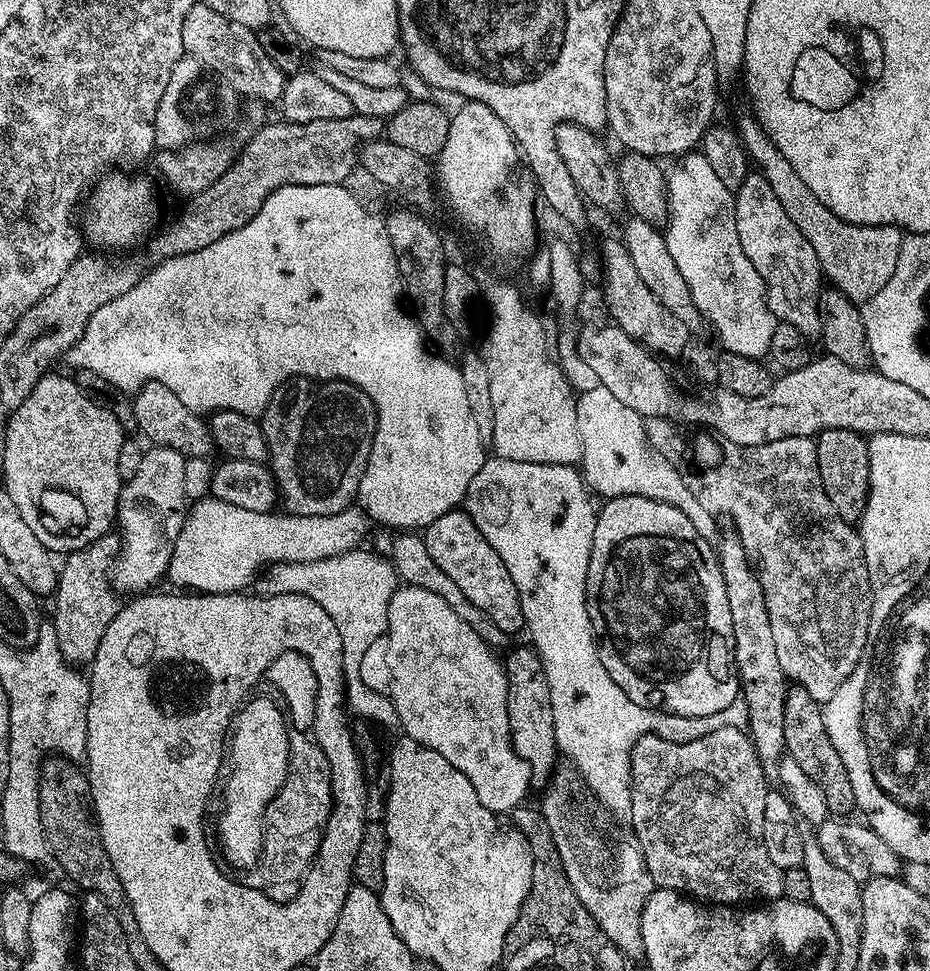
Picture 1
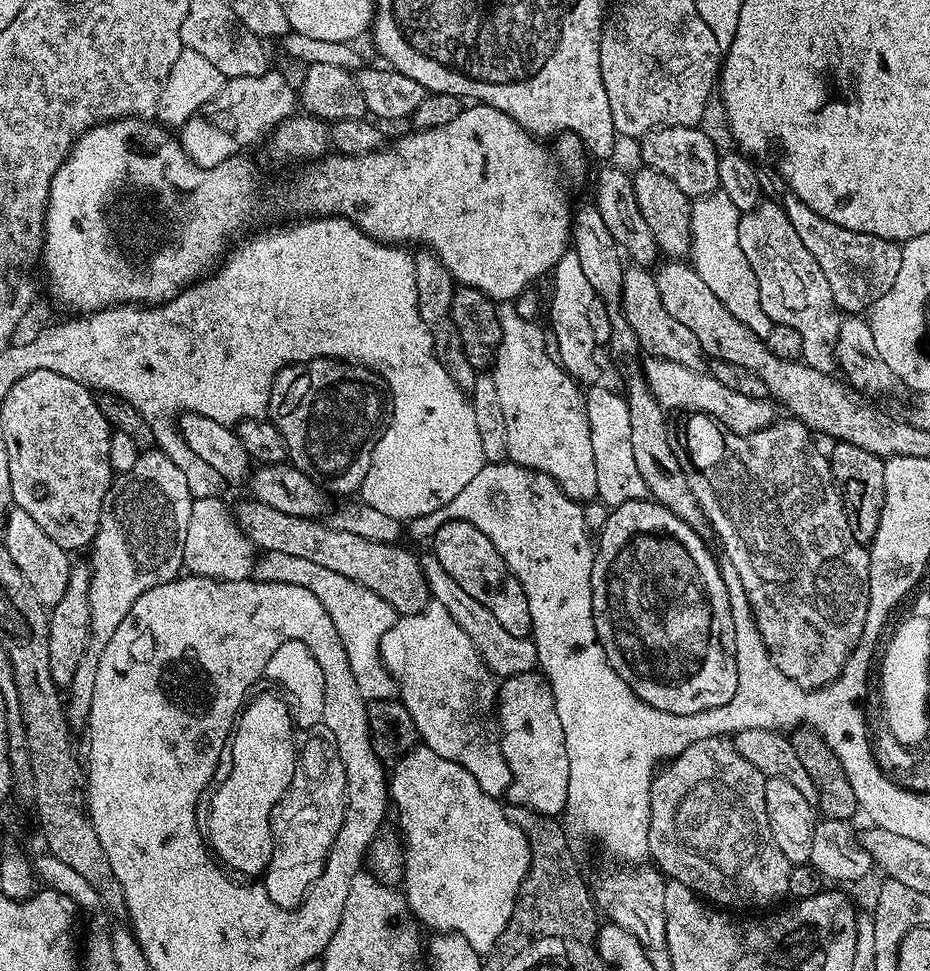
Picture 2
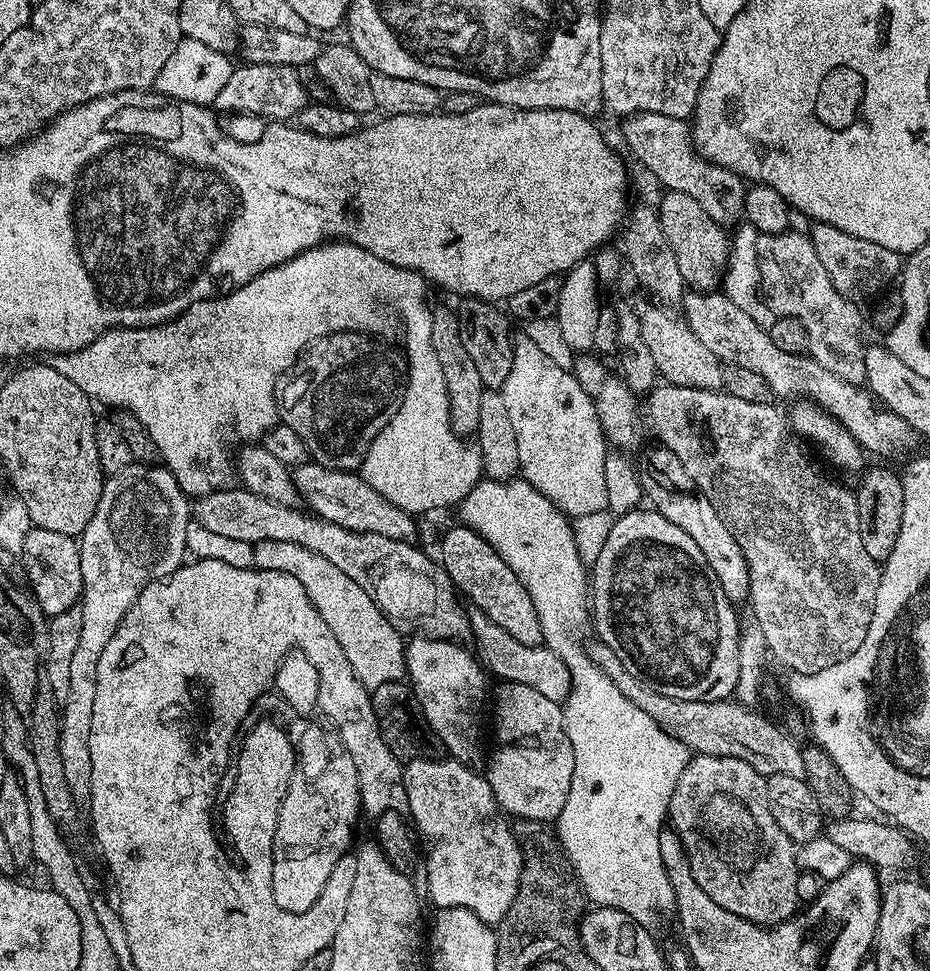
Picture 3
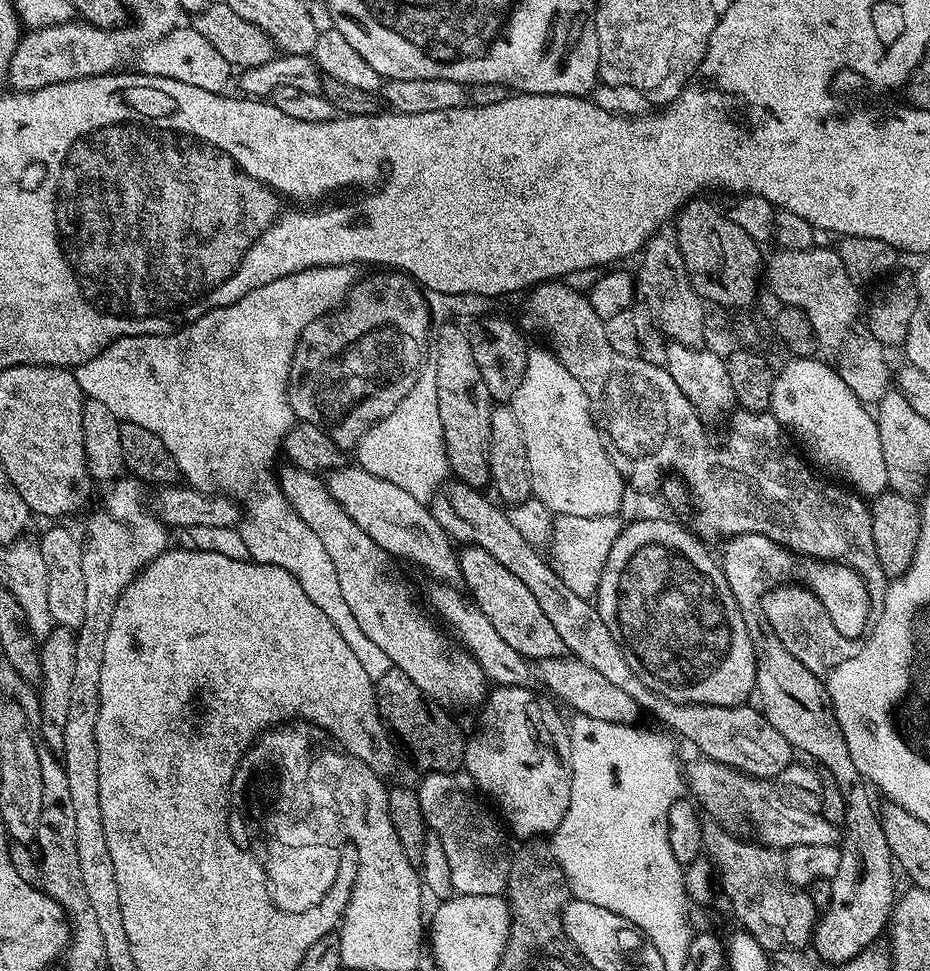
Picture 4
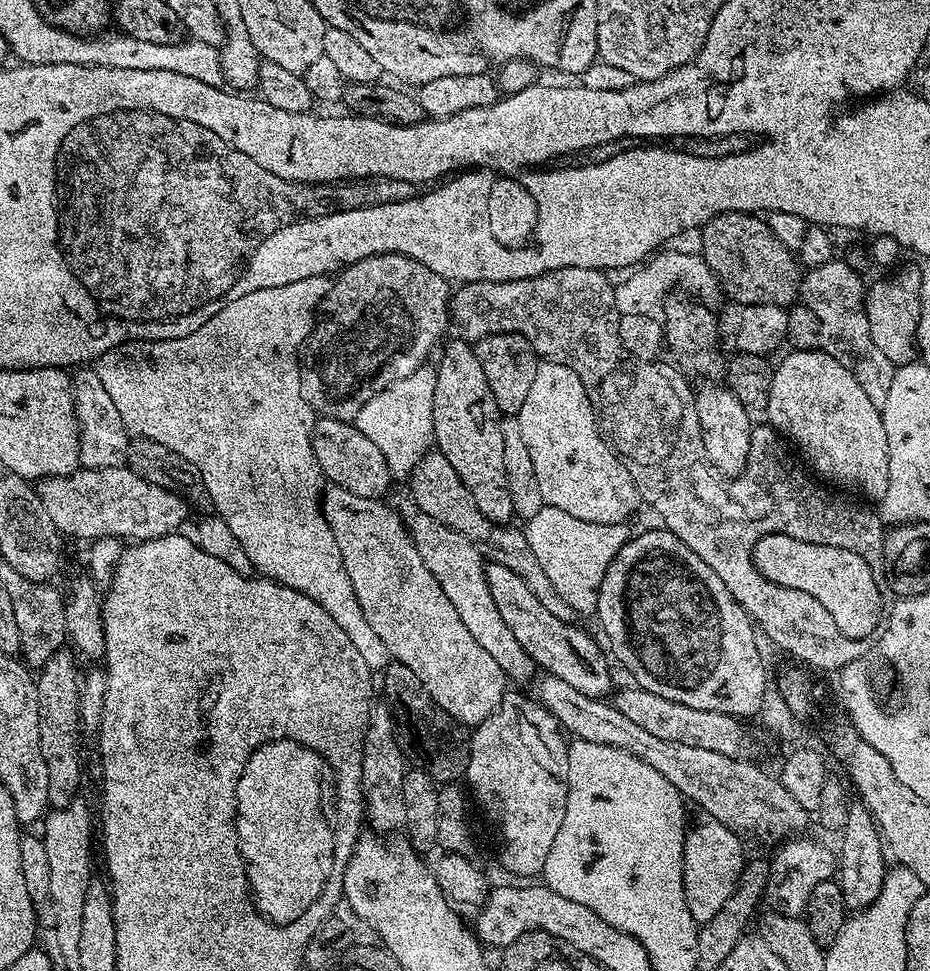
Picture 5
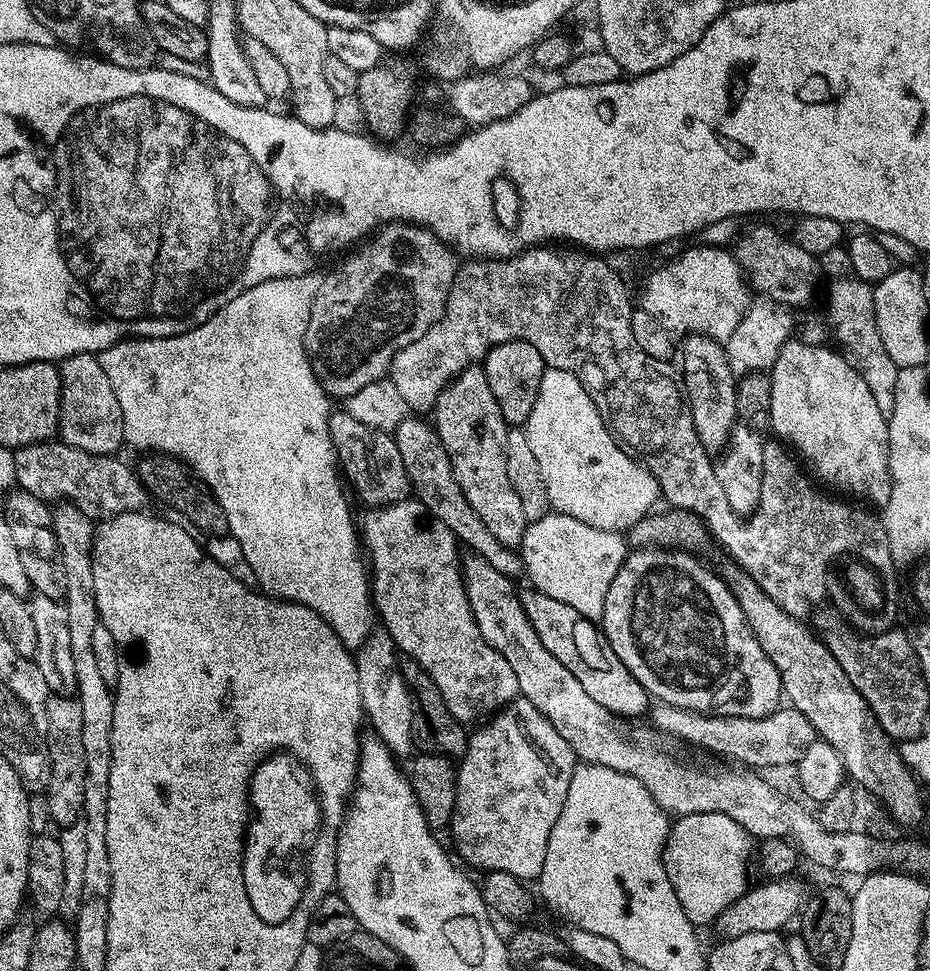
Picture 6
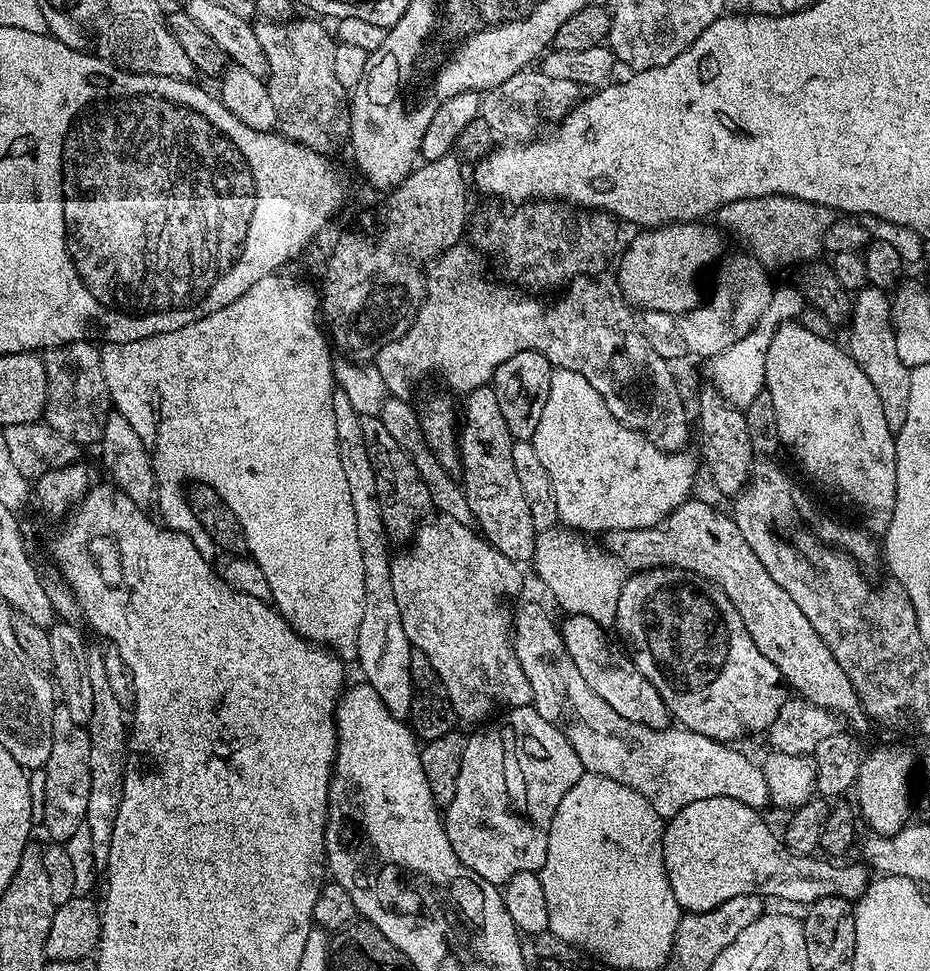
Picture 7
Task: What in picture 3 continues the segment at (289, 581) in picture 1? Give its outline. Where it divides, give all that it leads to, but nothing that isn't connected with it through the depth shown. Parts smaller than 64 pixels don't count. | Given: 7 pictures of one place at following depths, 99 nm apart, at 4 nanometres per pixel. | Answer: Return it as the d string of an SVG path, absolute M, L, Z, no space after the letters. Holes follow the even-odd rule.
M263 540L261 544L253 547L252 562L262 570L278 570L302 582L310 602L319 610L322 622L330 626L334 638L338 638L338 646L342 646L350 666L354 666L354 674L358 674L360 680L378 680L378 686L382 686L386 682L405 679L406 644L401 633L380 613L378 606L366 594L366 590L362 590L358 582L346 578L346 574L342 574L342 570L338 570L334 562L323 560L322 554L305 552L304 548L297 544L269 540Z

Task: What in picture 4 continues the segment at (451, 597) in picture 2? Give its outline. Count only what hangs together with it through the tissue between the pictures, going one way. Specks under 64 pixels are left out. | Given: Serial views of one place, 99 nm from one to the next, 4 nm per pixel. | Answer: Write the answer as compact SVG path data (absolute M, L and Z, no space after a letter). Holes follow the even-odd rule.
M571 655L551 656L541 660L535 665L534 672L557 701L565 700L570 707L576 708L572 710L581 716L598 718L615 724L636 724L639 716L642 716L642 710L634 702L634 698L626 694L626 690L618 690L618 686L614 686L614 682L610 682L609 679L602 678L598 670L590 670L590 666L586 666Z

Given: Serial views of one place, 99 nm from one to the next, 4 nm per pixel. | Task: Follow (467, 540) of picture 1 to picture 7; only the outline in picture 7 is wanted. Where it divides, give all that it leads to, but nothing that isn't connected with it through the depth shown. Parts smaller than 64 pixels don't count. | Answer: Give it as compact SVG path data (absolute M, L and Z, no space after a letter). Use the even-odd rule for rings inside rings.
M571 614L563 617L559 625L560 636L564 639L566 650L570 658L574 658L574 666L586 678L586 686L602 698L602 702L608 703L616 713L622 714L629 722L638 722L642 726L650 726L654 730L662 730L673 723L672 714L668 711L666 702L662 702L662 694L654 690L650 678L634 666L627 651L619 643L612 644L607 636L605 625L594 622L585 616L573 616Z

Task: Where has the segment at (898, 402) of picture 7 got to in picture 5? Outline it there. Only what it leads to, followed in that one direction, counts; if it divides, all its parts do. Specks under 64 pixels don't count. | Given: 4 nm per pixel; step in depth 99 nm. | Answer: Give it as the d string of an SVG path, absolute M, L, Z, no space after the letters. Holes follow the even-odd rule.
M833 258L830 262L817 268L809 268L803 273L800 296L804 305L810 310L814 310L814 314L818 314L820 348L826 354L830 354L830 358L842 362L842 366L846 366L846 370L850 370L854 374L854 378L858 378L858 386L862 386L862 390L868 395L870 402L874 402L876 408L882 409L886 406L890 382L894 382L897 365L892 364L890 358L886 358L886 354L882 354L882 350L878 350L878 346L874 346L874 338L870 338L870 322L866 322L866 306L864 305L866 284L865 281L860 280L863 280L861 273L855 272L849 266L847 259Z

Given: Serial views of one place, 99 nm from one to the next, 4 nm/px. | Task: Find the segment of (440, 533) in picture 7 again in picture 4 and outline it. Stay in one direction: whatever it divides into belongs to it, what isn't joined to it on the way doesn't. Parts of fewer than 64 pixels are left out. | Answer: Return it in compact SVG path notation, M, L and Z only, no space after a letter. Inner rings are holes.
M295 466L282 468L278 472L280 492L298 518L302 518L318 538L322 538L322 546L326 546L326 554L330 554L330 562L338 570L342 598L346 598L354 622L362 626L362 634L366 634L374 646L386 650L386 658L390 658L392 667L402 670L410 682L417 684L433 700L449 705L479 705L490 691L490 681L482 666L467 650L457 646L447 635L444 637L426 617L420 616L408 597L407 588L392 581L388 553L352 521L350 514L346 514L338 502L334 502L327 483L317 473Z

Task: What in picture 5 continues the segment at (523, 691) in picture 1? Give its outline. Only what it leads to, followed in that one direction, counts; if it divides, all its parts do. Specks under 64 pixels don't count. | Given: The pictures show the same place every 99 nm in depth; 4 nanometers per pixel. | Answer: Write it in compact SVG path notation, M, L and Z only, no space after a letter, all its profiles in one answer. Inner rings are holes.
M509 691L504 701L483 722L475 725L471 738L466 784L472 787L477 802L500 831L500 864L516 876L539 877L566 814L568 744L565 733L543 704L532 696L519 696Z

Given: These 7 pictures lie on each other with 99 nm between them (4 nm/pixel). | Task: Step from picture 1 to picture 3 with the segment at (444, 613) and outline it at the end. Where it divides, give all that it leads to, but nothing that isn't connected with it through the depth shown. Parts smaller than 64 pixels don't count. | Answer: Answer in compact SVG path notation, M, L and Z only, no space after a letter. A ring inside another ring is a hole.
M417 635L407 641L404 667L407 683L412 685L439 747L443 751L445 748L451 759L472 766L480 756L480 727L484 724L488 684L484 681L486 672L481 661L475 655L472 657L462 645L454 640Z

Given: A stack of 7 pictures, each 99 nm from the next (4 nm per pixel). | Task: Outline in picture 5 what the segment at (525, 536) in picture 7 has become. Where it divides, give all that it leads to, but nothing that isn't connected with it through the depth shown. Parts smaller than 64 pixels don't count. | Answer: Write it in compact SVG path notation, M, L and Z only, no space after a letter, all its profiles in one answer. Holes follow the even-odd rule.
M452 338L448 345L445 343L444 357L441 358L440 364L435 365L437 374L437 386L434 387L434 444L439 452L446 458L446 462L450 462L450 466L454 466L454 474L458 474L458 478L462 478L462 486L466 486L466 490L470 490L470 498L474 498L474 506L478 506L478 510L482 510L482 514L486 514L486 518L492 524L508 524L513 519L512 503L510 502L510 490L506 490L506 462L504 461L504 439L502 438L502 414L498 410L498 406L494 402L494 394L490 394L490 382L486 382L486 373L482 371L482 362L478 362L478 354L475 347L469 341L459 338Z

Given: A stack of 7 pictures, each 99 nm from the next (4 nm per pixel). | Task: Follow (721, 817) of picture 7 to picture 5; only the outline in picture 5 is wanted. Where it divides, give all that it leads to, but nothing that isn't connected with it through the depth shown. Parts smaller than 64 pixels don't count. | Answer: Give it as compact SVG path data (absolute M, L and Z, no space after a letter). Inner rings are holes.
M706 820L685 835L683 848L683 888L688 910L697 925L704 925L720 912L724 902L734 893L745 866L743 841L722 823Z

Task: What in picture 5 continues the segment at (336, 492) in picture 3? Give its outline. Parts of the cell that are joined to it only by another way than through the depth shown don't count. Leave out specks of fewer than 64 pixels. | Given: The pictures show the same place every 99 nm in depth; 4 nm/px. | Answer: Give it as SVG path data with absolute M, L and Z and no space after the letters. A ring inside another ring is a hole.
M411 502L405 504L405 508L402 508L402 519L408 528L410 538L416 543L418 554L422 554L422 562L426 570L430 570L434 578L438 578L438 586L442 586L442 591L445 592L446 598L450 598L454 610L458 610L458 618L462 618L466 630L470 630L474 642L478 642L478 646L482 646L482 650L486 650L486 654L490 654L490 658L494 658L494 662L502 666L504 675L509 681L530 679L532 672L534 673L532 659L528 657L528 652L518 642L518 638L514 638L513 631L510 630L510 626L506 626L506 622L502 620L502 614L498 612L498 606L494 604L494 598L490 594L490 586L486 582L484 573L486 567L484 555L474 546L474 542L470 542L470 538L452 532L450 526L442 526L442 522L430 518L430 514L426 514L415 504Z

